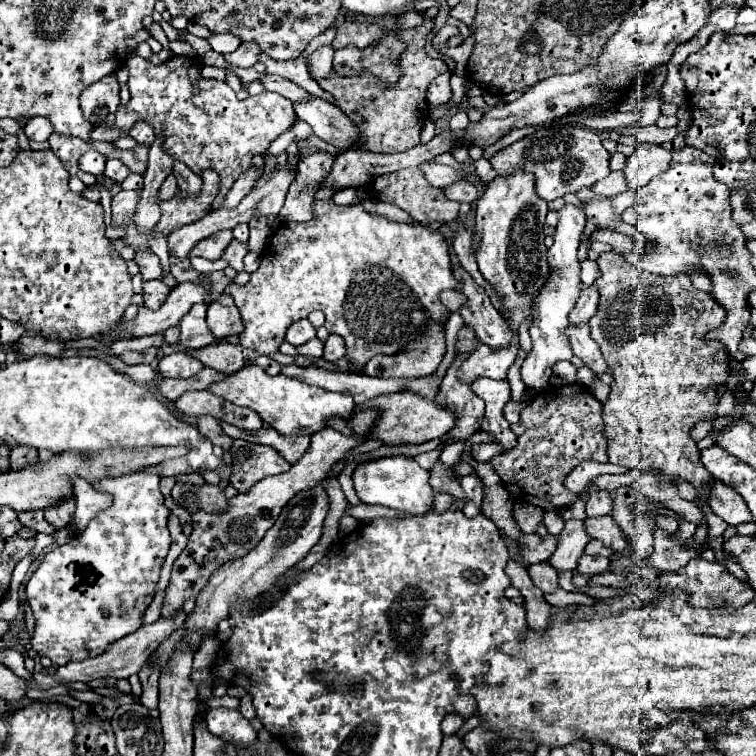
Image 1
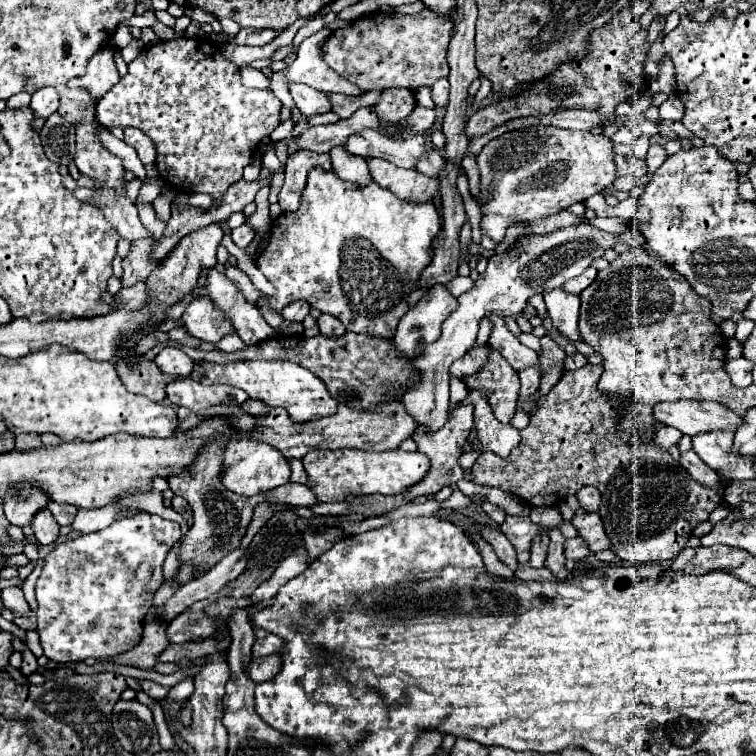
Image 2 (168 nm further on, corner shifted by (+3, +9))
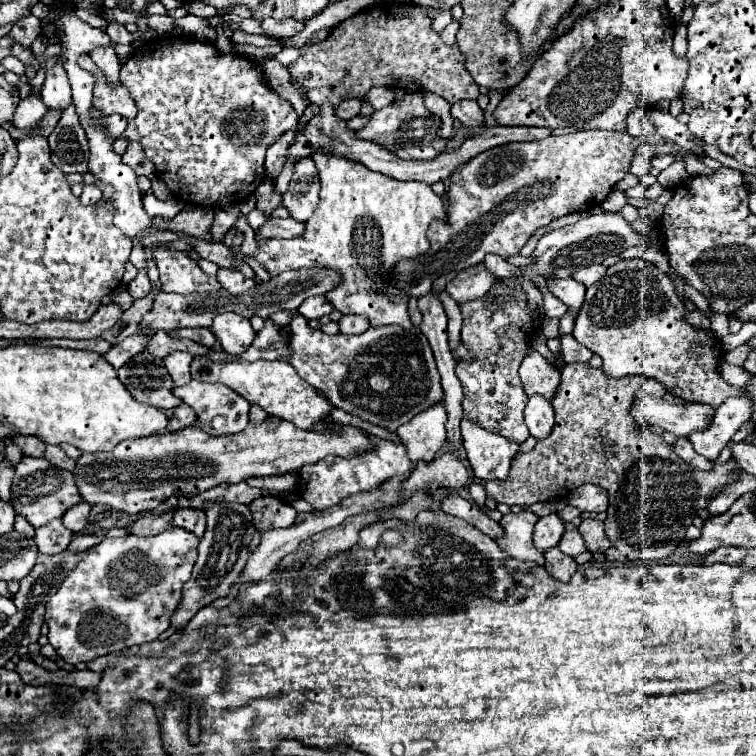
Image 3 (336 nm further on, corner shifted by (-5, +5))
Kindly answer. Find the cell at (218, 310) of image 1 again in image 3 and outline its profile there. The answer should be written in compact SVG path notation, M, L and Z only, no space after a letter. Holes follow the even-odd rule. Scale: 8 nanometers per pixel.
M220 268L218 270L218 282L224 290L228 290L232 296L240 296L244 294L246 290L252 290L256 286L256 280L252 278L244 278L238 270L232 270L232 268Z

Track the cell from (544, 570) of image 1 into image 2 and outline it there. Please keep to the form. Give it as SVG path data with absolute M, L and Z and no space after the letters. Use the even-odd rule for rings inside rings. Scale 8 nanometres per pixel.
M542 528L542 532L538 536L534 536L532 540L532 558L530 558L530 566L534 568L544 568L544 558L546 558L546 550L548 550L548 528Z

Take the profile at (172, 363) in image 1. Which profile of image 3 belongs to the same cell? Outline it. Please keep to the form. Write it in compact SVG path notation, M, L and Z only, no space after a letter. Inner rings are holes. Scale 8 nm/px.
M172 352L164 358L168 374L172 376L176 386L184 386L192 380L190 378L190 362L192 362L192 354L188 354L188 352Z

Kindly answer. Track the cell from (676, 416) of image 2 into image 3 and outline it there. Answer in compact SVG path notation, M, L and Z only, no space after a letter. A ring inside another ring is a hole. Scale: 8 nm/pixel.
M640 394L632 408L640 424L646 422L682 438L706 430L714 420L714 412L716 410L708 404L670 404L664 398L652 398L648 394Z

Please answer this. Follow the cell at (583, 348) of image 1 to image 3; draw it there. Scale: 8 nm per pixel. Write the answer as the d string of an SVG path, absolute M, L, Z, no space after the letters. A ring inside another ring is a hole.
M568 278L568 280L548 280L548 290L560 302L564 302L574 314L580 312L582 304L584 304L584 294L586 294L586 286L584 284L578 284L574 278Z

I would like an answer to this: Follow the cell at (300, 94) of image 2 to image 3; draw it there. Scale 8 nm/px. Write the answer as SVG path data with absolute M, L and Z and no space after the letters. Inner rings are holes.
M344 98L344 100L340 100L336 104L334 112L336 112L336 116L340 120L350 120L350 118L354 118L360 112L360 106L362 106L362 102L358 98Z

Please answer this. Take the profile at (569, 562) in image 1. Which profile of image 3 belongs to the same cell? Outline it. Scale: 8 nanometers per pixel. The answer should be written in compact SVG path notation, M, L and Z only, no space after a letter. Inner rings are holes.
M550 550L550 552L544 554L544 558L546 558L544 568L546 568L546 572L548 572L552 578L556 578L556 580L560 580L560 582L570 582L572 576L576 574L578 564L574 562L574 558L566 556L564 552L560 552L560 550Z

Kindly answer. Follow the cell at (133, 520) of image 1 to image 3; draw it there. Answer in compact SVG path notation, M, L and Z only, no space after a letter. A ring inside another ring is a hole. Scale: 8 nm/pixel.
M168 528L166 532L160 532L160 534L154 534L154 536L136 536L136 534L128 534L124 538L104 538L100 544L88 548L86 552L82 552L82 558L80 562L68 572L68 576L64 578L64 582L60 584L60 588L56 590L56 594L52 596L52 600L46 602L46 622L48 622L48 642L54 646L54 650L58 652L58 656L68 662L68 664L78 664L78 662L90 662L98 656L106 656L106 654L118 654L122 652L124 648L130 648L130 646L136 646L136 644L146 644L146 642L152 642L156 640L164 630L168 630L168 620L172 616L172 612L178 608L180 604L180 596L182 596L182 586L184 582L190 578L192 574L192 566L194 566L194 560L196 560L196 548L198 548L198 538L184 530L184 528Z

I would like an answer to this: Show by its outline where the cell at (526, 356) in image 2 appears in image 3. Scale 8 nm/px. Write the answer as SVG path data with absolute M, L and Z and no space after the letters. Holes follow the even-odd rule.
M530 348L520 364L520 380L528 396L542 394L546 400L552 400L560 384L560 372L544 356Z

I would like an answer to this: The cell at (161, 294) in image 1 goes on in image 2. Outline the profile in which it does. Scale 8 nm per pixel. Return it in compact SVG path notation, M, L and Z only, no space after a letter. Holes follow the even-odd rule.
M138 282L132 288L122 288L116 296L114 302L116 306L124 306L124 308L142 308L146 302L148 294L146 294L146 284Z

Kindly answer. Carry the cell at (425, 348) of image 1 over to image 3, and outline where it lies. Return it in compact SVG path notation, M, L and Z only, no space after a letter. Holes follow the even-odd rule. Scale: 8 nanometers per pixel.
M484 264L472 266L464 272L460 272L452 282L446 284L446 292L456 298L458 304L482 298L484 292L488 292L488 284L492 284L494 276L486 272Z

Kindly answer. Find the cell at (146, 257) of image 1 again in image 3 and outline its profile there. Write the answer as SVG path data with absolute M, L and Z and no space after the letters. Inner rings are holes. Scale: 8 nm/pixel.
M138 270L136 278L128 284L128 292L130 292L132 298L142 298L142 296L146 296L146 294L150 292L150 286L152 286L152 284L150 284L146 272L144 272L144 270Z

